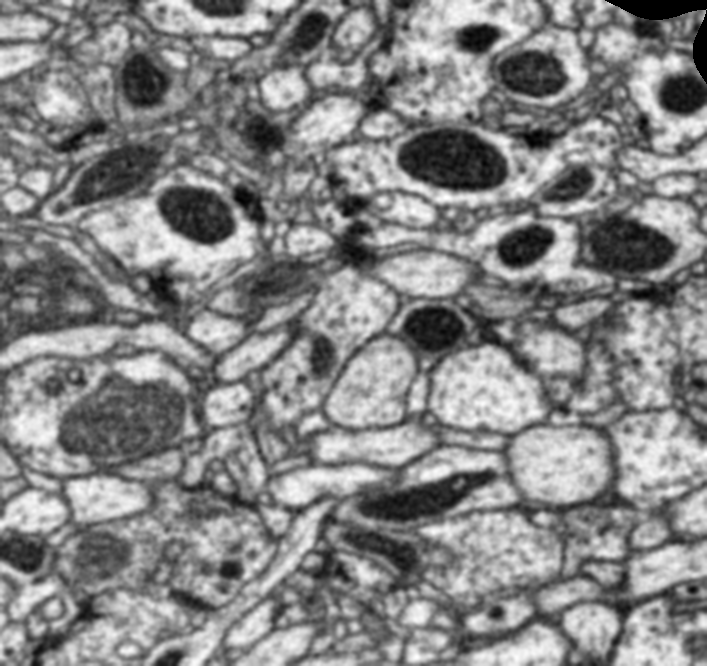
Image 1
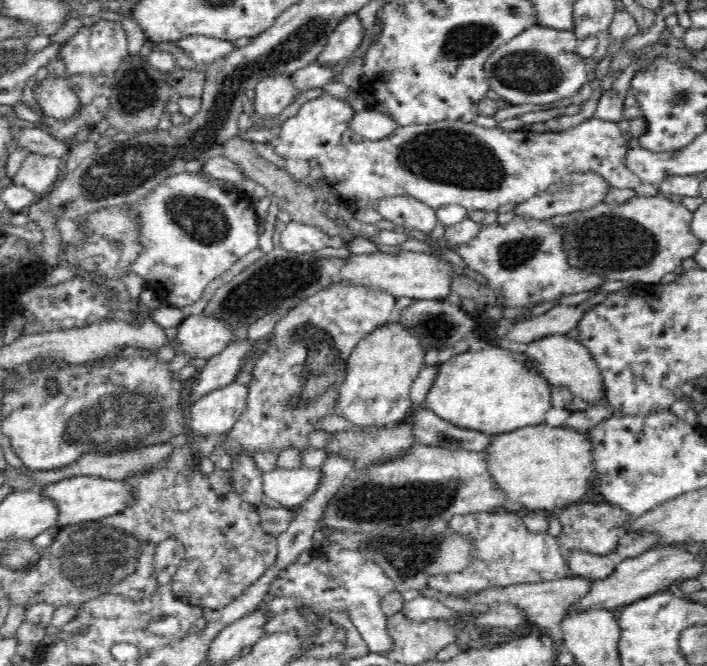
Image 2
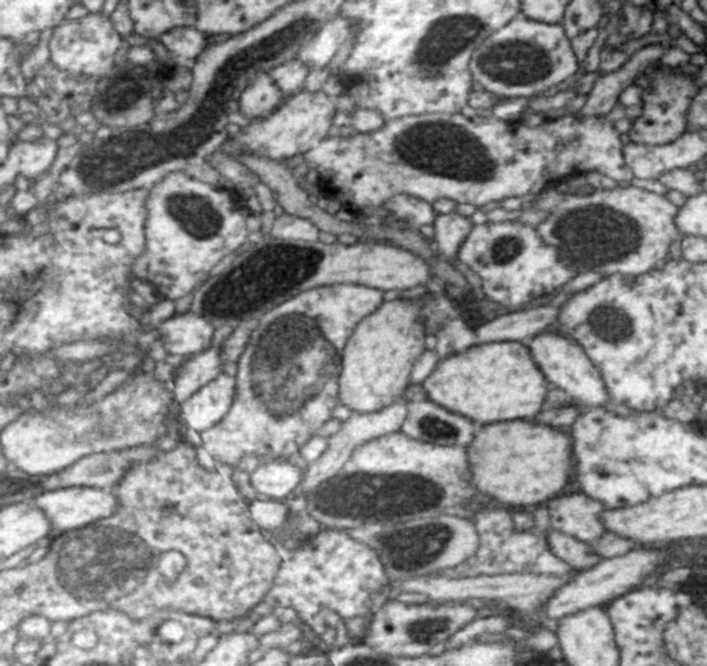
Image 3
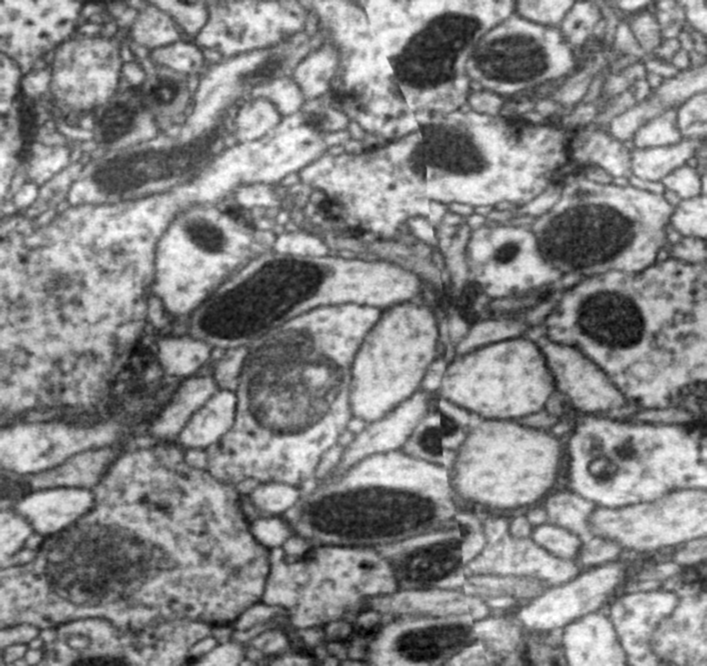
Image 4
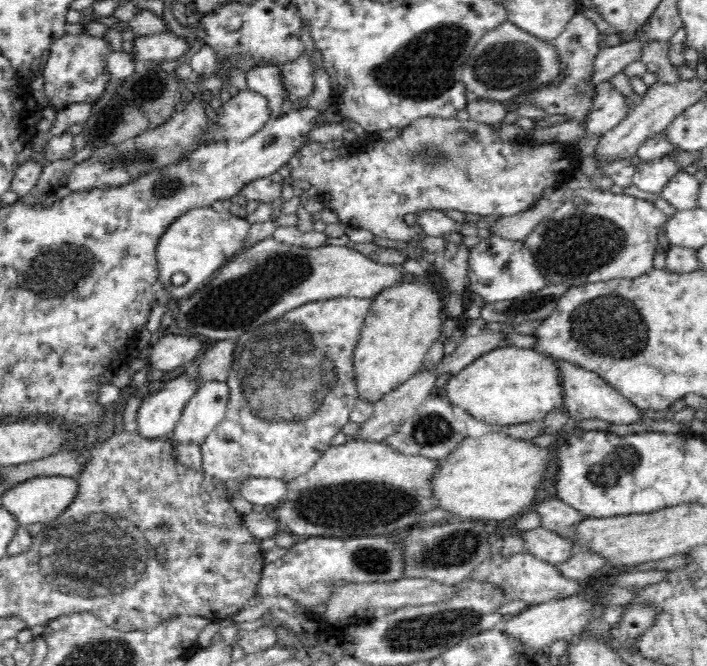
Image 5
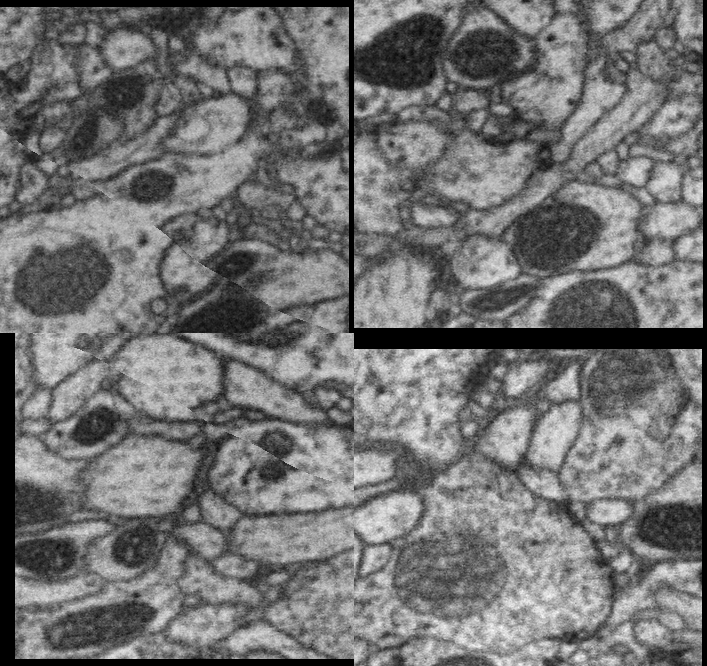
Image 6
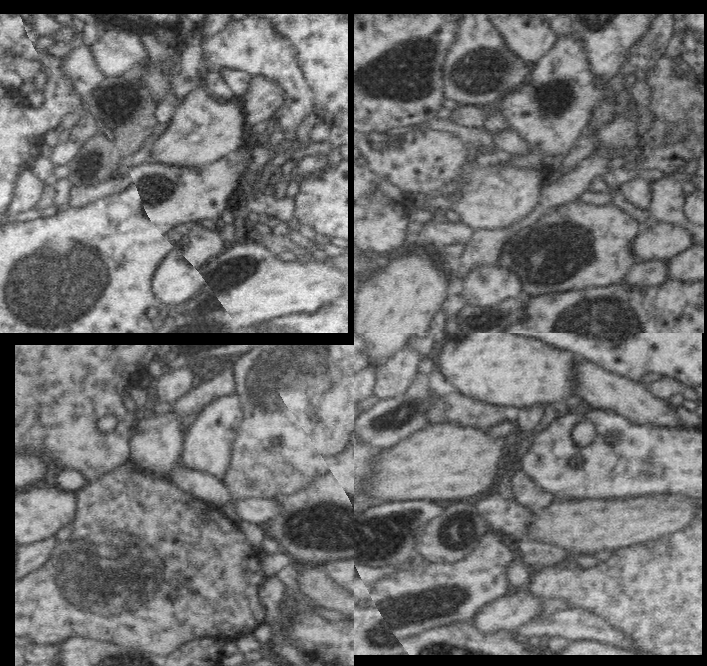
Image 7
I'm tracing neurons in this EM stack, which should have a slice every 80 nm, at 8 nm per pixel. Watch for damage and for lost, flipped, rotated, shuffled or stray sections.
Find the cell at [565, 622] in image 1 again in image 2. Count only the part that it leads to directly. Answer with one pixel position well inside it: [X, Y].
[593, 637]

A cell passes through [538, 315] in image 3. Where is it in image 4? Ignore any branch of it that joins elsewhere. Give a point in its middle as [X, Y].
[480, 333]

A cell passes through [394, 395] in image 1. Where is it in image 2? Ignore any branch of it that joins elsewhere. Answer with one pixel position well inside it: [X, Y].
[376, 392]

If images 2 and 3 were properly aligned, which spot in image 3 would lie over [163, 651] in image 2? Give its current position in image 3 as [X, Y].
[169, 659]

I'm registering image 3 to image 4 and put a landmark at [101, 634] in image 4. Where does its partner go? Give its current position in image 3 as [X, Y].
[105, 633]

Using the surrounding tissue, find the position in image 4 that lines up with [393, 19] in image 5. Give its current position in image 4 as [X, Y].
[391, 10]

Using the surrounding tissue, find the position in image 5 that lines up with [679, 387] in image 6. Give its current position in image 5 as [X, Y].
[322, 367]

